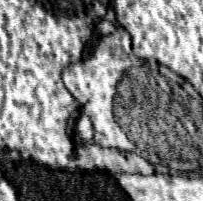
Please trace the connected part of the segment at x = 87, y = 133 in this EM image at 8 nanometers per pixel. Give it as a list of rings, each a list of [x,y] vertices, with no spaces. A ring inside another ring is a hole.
[[[82,115],[78,119],[78,125],[76,125],[76,141],[78,141],[78,145],[86,145],[92,141],[92,137],[94,137],[92,121],[86,115]]]

